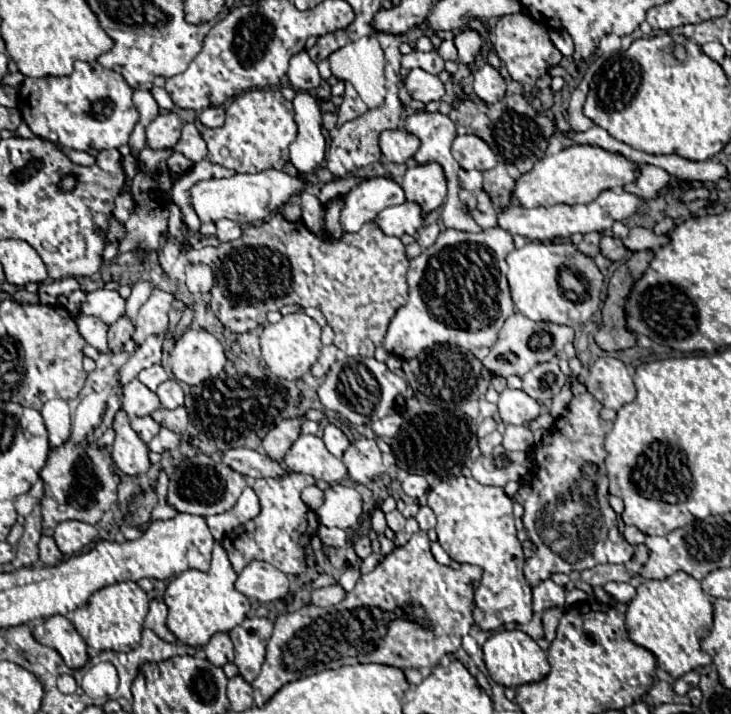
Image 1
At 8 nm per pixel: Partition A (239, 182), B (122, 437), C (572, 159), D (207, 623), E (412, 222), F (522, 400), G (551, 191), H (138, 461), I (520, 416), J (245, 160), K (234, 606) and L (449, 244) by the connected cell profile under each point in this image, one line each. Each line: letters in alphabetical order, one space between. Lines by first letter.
A
B H
C G
D K
E
F I
J
L

